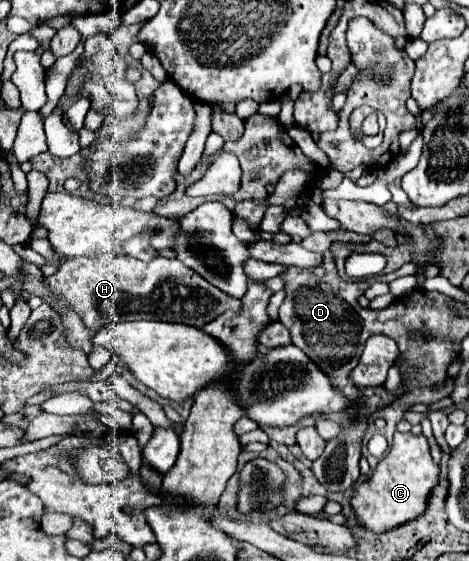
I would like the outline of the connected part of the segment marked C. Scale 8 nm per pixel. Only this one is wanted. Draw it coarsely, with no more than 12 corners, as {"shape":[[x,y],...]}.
{"shape":[[396,431],[350,507],[384,533],[426,511],[440,467],[426,437]]}

